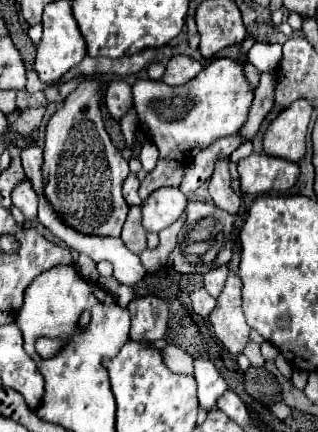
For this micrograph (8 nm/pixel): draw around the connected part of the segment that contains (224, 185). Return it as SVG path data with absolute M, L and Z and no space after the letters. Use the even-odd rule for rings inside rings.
M220 158L216 162L214 174L210 178L208 184L208 192L214 200L214 204L220 210L226 210L228 214L236 216L238 208L240 208L240 198L234 194L234 190L230 188L230 172L228 172L228 158Z

